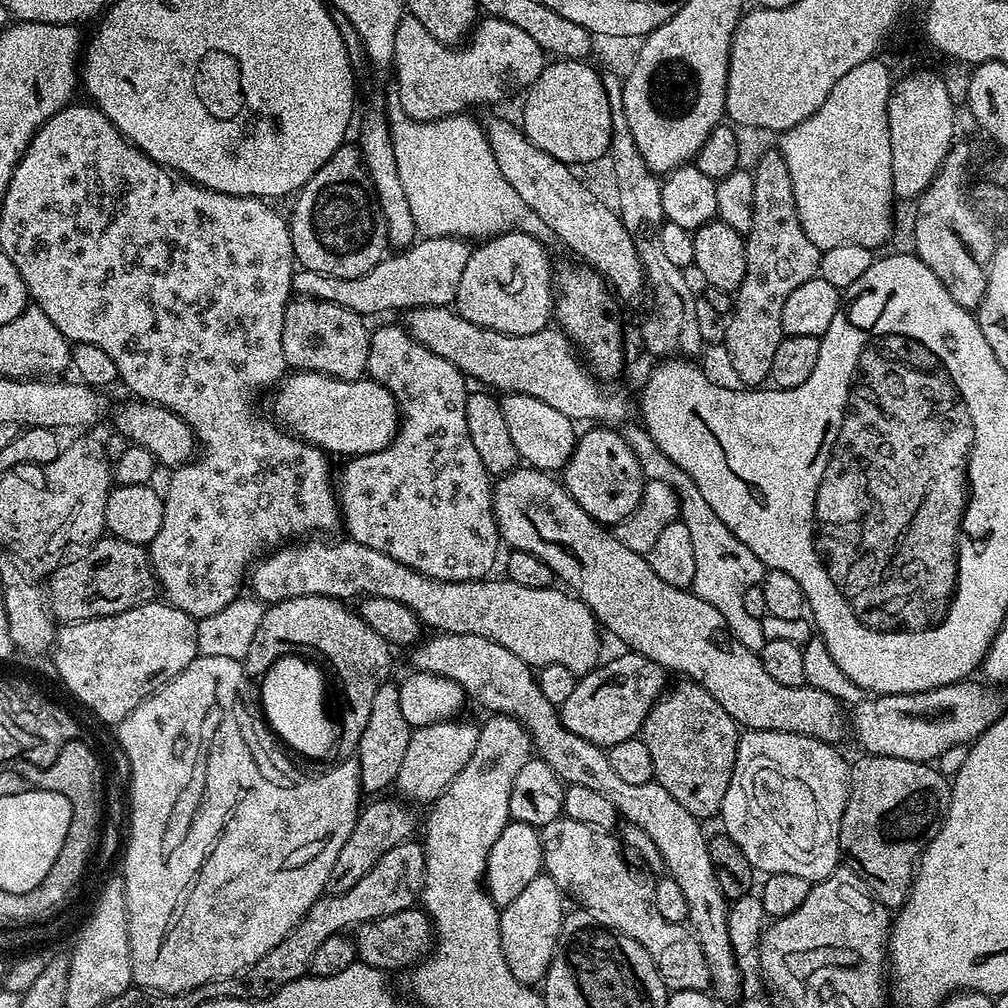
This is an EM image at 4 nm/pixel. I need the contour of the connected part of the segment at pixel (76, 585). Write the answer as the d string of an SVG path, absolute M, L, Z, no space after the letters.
M108 534L96 541L83 554L77 555L51 573L46 580L48 607L57 621L64 624L75 624L77 620L93 620L103 616L122 614L139 604L150 604L157 599L158 585L152 563L145 545L119 540L117 536Z

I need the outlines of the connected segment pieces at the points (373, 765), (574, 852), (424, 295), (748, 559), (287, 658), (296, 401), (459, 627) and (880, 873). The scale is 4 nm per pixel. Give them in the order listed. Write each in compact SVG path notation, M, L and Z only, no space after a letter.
M385 682L378 686L374 694L374 702L370 706L370 722L366 722L366 730L362 730L362 738L354 756L360 765L360 787L365 793L380 794L383 788L391 789L398 778L398 769L402 767L402 757L406 755L406 745L410 743L413 728L402 715L402 705L398 703L399 693L395 683Z
M565 816L540 830L543 869L571 901L593 913L605 927L633 938L650 954L655 968L670 992L707 991L711 985L709 968L701 944L684 924L672 924L658 912L655 881L644 872L636 873L624 860L615 835L583 825Z
M430 236L417 239L411 246L395 254L385 255L378 266L374 266L374 270L358 278L334 278L330 274L318 274L318 270L300 268L292 277L292 286L297 297L334 302L365 318L376 316L379 312L392 312L395 308L442 308L455 301L458 282L462 278L462 270L466 270L466 262L470 262L472 250L473 245L467 239L458 236Z
M628 422L623 425L622 435L624 440L629 444L630 450L638 458L638 463L642 468L642 474L645 481L653 480L654 482L666 482L680 499L680 520L690 529L690 539L694 545L694 582L690 589L692 595L702 598L702 602L710 602L722 618L726 618L726 626L730 626L730 634L746 646L746 650L759 654L764 645L764 635L762 634L761 619L751 617L745 609L746 590L751 587L764 583L765 566L730 530L726 527L726 522L714 514L714 510L707 504L706 498L702 498L702 493L698 491L698 486L694 486L694 478L682 470L650 438L650 434L642 426Z
M290 646L285 652L277 652L277 660L269 663L261 680L264 680L260 684L262 715L268 727L289 749L292 747L312 760L327 762L352 754L345 748L349 699L337 671L325 654L312 648Z
M296 370L285 375L271 396L273 412L271 415L275 423L291 432L293 436L300 437L307 444L313 444L329 454L337 452L338 455L344 456L343 458L365 456L382 450L396 437L396 429L402 423L400 407L396 405L396 399L378 381L371 378L339 380L326 374Z
M300 538L269 551L263 558L257 559L250 569L251 595L265 605L277 604L286 598L302 598L303 596L329 596L345 602L351 601L351 596L360 598L365 594L392 598L394 602L409 608L425 629L432 628L428 630L453 636L458 634L485 636L490 638L490 642L498 642L506 646L510 654L518 654L522 662L533 666L561 664L575 674L583 674L591 672L601 659L599 640L599 636L602 636L601 625L595 614L575 594L569 594L556 586L530 590L530 586L518 586L518 582L507 578L467 580L466 582L435 580L414 571L410 566L402 566L402 562L360 543L359 540L343 539L337 544L327 544L324 541L327 539L324 538Z
M867 754L861 757L857 764L851 765L848 774L848 801L840 823L840 850L852 871L864 879L866 886L884 903L885 908L899 910L908 900L924 847L935 838L938 830L942 830L948 817L952 785L939 767L928 762L919 764L906 758Z

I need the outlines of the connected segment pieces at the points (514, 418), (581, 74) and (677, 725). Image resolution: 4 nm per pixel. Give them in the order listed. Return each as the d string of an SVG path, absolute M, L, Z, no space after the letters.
M507 393L500 400L502 418L506 418L506 426L510 439L514 441L514 450L518 450L521 461L529 468L540 472L556 474L563 469L576 446L578 439L577 425L566 414L554 410L554 406L546 406L546 402L538 402L538 398L530 398L530 394Z
M553 59L527 89L522 130L538 146L569 166L588 164L611 146L611 110L601 73L584 60Z
M691 682L673 683L665 691L663 697L652 705L650 714L644 719L642 739L646 750L650 750L650 762L652 763L652 775L656 783L666 789L674 802L679 802L690 814L694 814L701 822L719 817L722 798L726 798L726 786L730 786L730 778L734 774L734 762L736 751L740 745L742 735L736 720L706 694L702 686Z

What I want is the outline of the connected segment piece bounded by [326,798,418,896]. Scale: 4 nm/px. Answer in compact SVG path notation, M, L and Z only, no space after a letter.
M384 798L373 799L376 800L373 804L365 803L361 807L354 830L350 830L349 837L346 838L346 843L334 862L334 870L330 870L327 895L337 896L350 890L350 886L354 886L354 882L358 882L358 878L362 878L362 874L369 872L378 862L378 858L382 858L382 854L386 854L386 850L394 850L394 846L398 846L413 835L412 831L415 828L417 831L418 820L416 824L416 816L411 812L413 809L407 803L401 802L399 799L396 799L397 801L380 799Z

